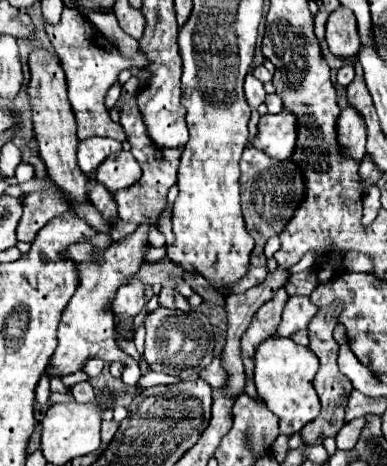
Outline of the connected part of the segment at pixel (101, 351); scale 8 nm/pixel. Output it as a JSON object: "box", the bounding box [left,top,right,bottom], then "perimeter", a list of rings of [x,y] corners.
{"box":[45,225,151,385],"perimeter":[[[139,225],[137,231],[133,235],[129,235],[125,241],[113,243],[105,251],[101,251],[97,261],[93,259],[93,247],[87,247],[87,243],[81,243],[81,245],[75,243],[73,247],[67,247],[63,251],[63,257],[77,265],[77,289],[75,289],[69,305],[63,311],[63,317],[59,323],[59,345],[51,357],[51,363],[45,371],[45,375],[49,375],[49,377],[71,375],[75,371],[81,371],[89,359],[97,357],[103,361],[121,361],[126,367],[126,376],[122,376],[121,380],[128,385],[137,383],[137,379],[141,377],[139,363],[135,359],[131,359],[129,355],[125,355],[117,347],[115,335],[113,335],[113,329],[115,329],[113,313],[109,309],[113,305],[111,301],[113,301],[117,287],[125,279],[135,277],[143,263],[149,227],[151,225]]]}

